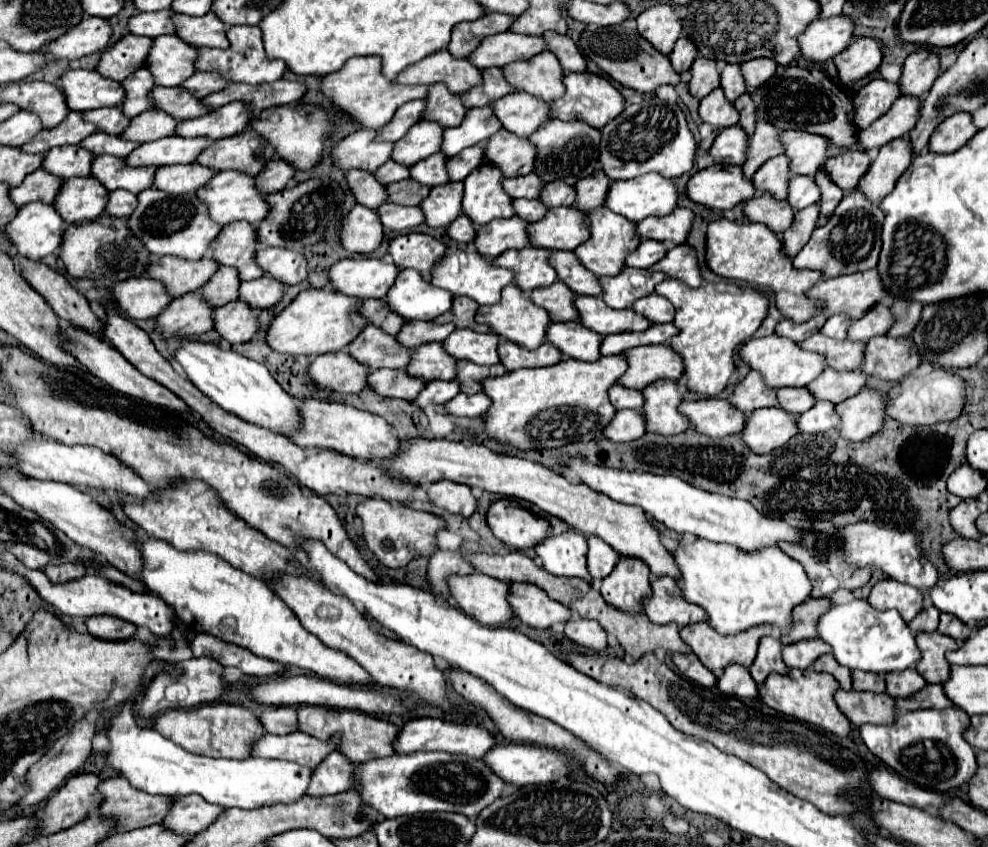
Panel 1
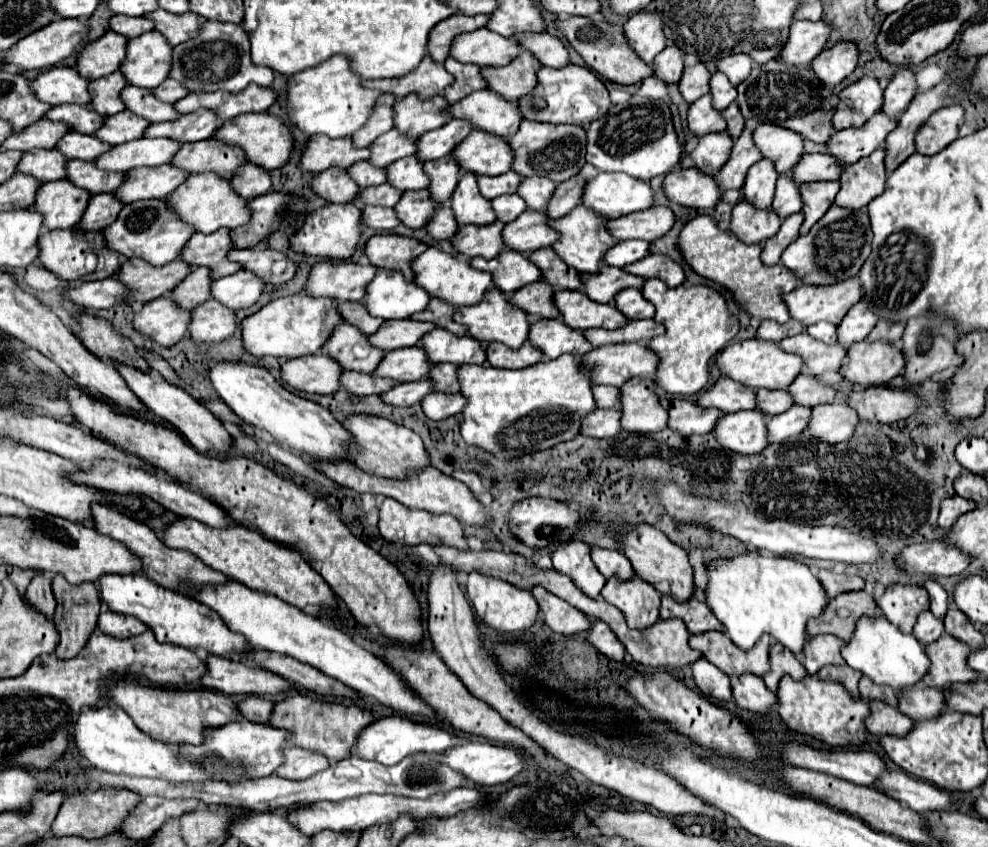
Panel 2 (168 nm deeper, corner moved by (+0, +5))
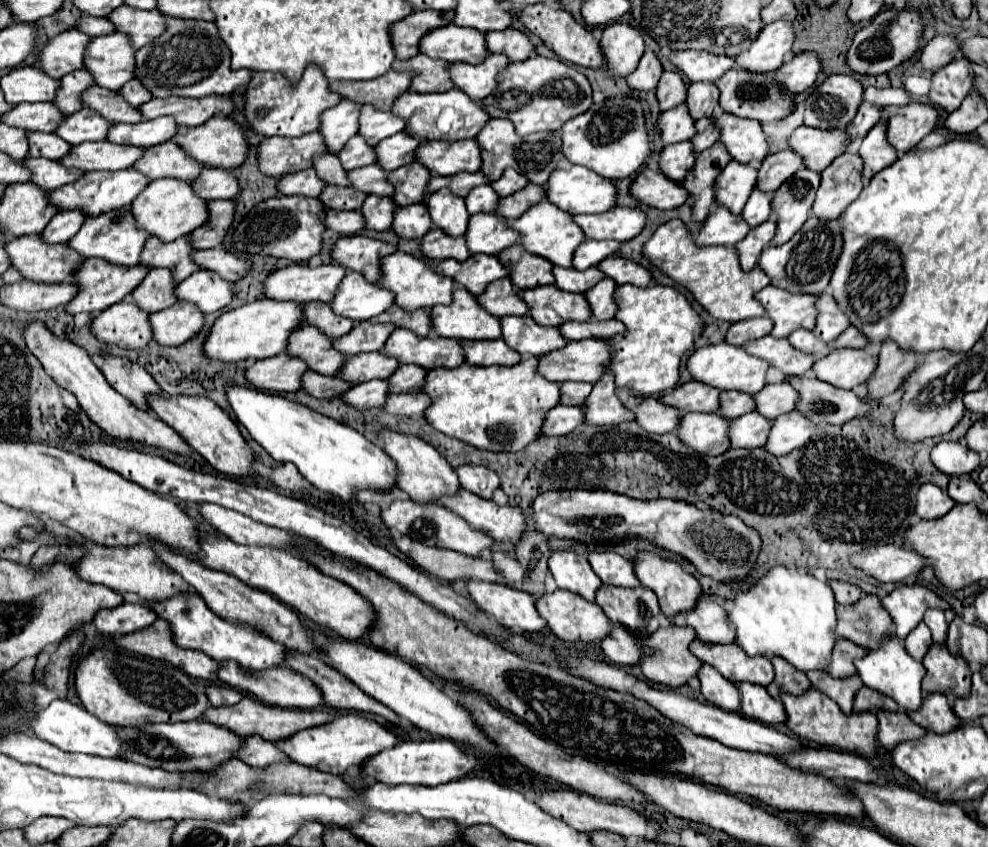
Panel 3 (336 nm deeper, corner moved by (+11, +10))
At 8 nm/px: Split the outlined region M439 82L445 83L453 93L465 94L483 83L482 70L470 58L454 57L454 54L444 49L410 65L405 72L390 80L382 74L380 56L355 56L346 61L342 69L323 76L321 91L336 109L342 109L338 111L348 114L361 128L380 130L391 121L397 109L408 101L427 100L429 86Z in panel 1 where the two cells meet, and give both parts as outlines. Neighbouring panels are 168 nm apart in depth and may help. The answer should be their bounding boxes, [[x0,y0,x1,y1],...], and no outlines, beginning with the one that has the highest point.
[[394,49,483,94],[321,56,428,130]]

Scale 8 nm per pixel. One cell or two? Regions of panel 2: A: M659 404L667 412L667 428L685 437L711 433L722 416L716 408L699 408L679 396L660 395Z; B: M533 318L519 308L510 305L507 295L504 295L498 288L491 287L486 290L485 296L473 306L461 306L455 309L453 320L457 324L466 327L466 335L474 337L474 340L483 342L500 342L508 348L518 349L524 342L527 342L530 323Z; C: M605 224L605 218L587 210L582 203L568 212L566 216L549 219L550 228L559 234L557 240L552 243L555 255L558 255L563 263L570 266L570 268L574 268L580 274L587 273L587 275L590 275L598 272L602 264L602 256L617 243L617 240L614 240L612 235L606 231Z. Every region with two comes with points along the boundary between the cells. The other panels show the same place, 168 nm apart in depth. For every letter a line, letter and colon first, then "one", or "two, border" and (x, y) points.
A: one
B: one
C: one

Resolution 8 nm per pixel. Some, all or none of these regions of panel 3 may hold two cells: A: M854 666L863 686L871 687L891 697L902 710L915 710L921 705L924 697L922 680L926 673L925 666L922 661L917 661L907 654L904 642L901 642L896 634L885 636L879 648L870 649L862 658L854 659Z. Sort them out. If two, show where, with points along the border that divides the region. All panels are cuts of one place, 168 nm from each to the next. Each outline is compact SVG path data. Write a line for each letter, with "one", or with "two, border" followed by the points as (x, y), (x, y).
A: one

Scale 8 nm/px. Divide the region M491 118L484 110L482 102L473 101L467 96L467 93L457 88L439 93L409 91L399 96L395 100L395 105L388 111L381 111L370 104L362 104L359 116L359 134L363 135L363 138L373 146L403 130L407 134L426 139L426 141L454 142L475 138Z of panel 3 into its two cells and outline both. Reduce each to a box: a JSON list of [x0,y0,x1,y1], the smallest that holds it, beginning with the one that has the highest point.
[[390,88,492,142],[359,104,406,146]]

